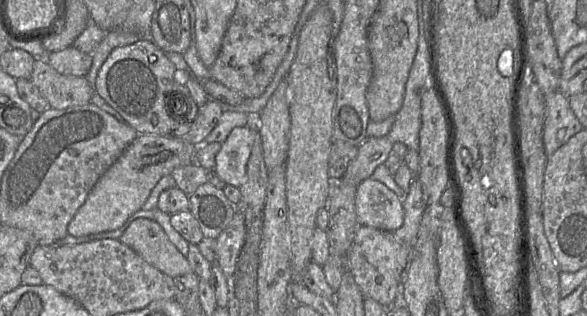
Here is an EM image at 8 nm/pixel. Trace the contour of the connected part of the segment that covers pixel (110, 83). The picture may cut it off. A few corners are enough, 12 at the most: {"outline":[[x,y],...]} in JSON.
{"outline":[[151,39],[111,51],[95,92],[139,134],[199,144],[223,109],[177,123],[174,64]]}

